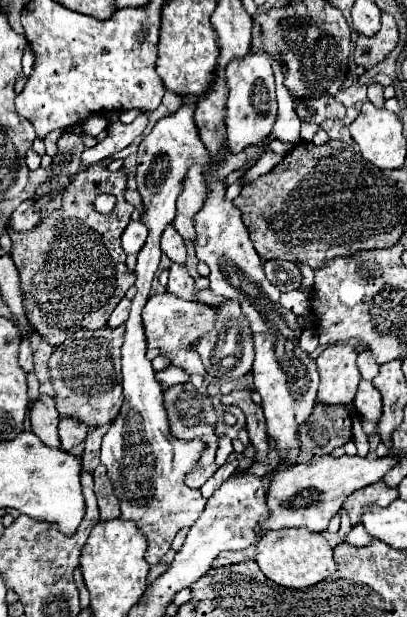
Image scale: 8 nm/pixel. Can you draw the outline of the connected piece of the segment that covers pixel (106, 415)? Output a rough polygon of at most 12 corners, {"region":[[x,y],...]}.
{"region":[[124,326],[82,330],[48,366],[60,416],[90,430],[124,402]]}

